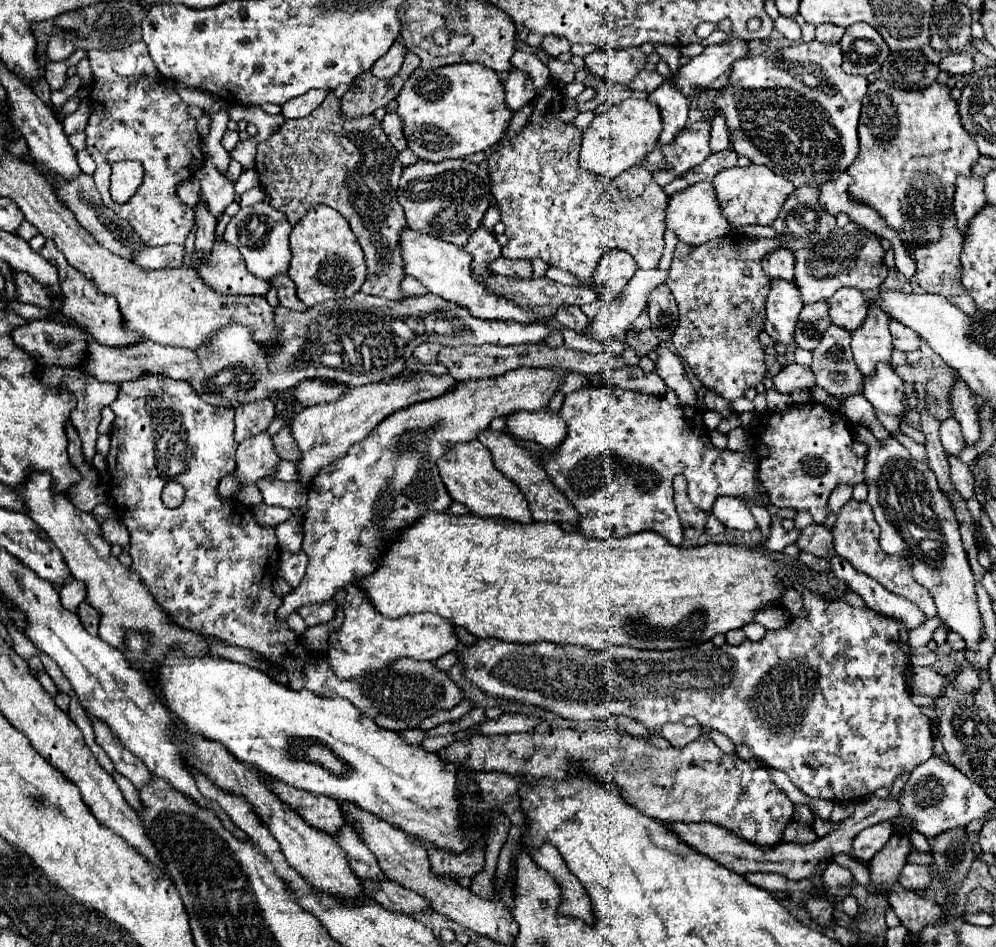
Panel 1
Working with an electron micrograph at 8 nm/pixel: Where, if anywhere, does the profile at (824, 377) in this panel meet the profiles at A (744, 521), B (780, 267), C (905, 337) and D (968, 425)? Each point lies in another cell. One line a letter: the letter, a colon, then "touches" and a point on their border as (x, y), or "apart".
A: apart
B: apart
C: apart
D: apart

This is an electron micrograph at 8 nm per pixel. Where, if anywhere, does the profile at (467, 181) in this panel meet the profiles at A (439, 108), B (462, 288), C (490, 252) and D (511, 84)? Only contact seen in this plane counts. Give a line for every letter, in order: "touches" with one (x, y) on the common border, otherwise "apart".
A: touches (441, 161)
B: touches (434, 236)
C: touches (470, 235)
D: apart

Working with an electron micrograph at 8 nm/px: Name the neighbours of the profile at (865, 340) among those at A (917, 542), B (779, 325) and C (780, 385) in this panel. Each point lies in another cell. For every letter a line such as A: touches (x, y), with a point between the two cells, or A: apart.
A: apart
B: apart
C: apart

